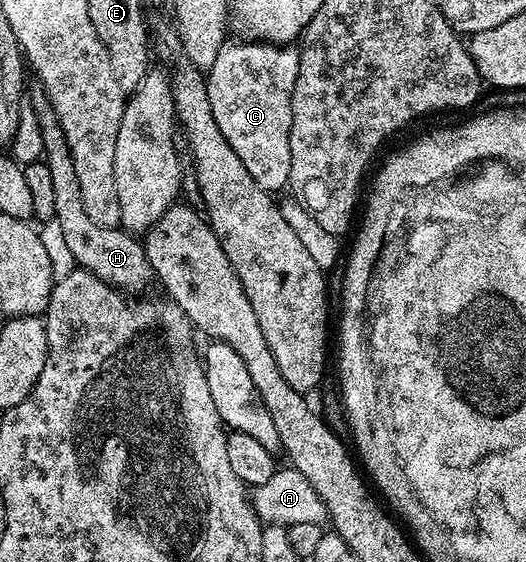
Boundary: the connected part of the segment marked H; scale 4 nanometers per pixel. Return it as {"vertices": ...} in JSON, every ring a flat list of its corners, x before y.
{"vertices":[[36,88,32,94,30,91,29,110,41,132,42,157,47,163,49,177,53,183,55,218,61,224,66,246,73,254,76,267,88,270,116,290,135,292,131,290,145,289,150,282,153,282,153,275,142,241,122,228,97,224,89,216,85,200,81,196,81,180,77,180,77,168,73,165,73,156,69,152,65,132,59,127,57,112,49,96,42,89]]}

